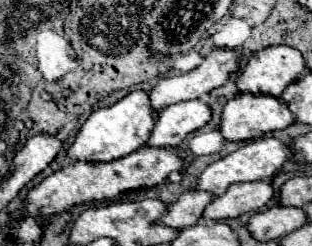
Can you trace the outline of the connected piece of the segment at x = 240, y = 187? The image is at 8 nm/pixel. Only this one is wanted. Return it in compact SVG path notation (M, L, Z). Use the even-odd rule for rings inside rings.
M253 181L253 183L235 183L221 197L217 197L211 205L205 207L205 217L221 221L239 217L249 211L259 211L273 197L271 183Z

